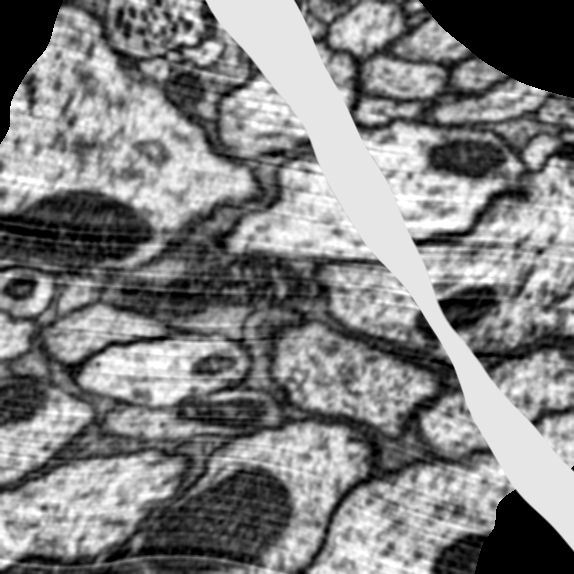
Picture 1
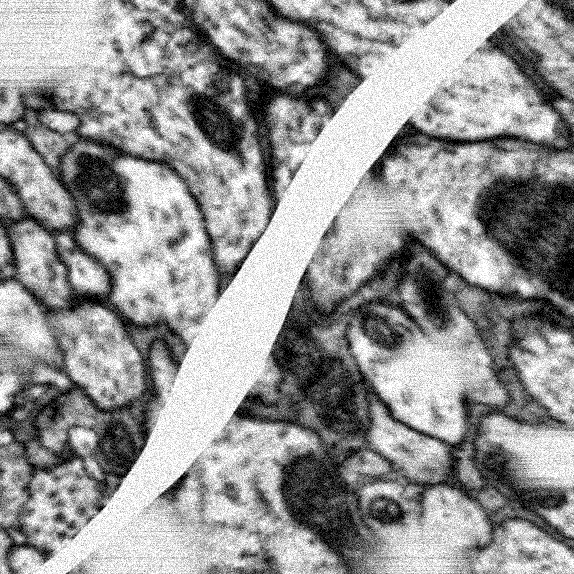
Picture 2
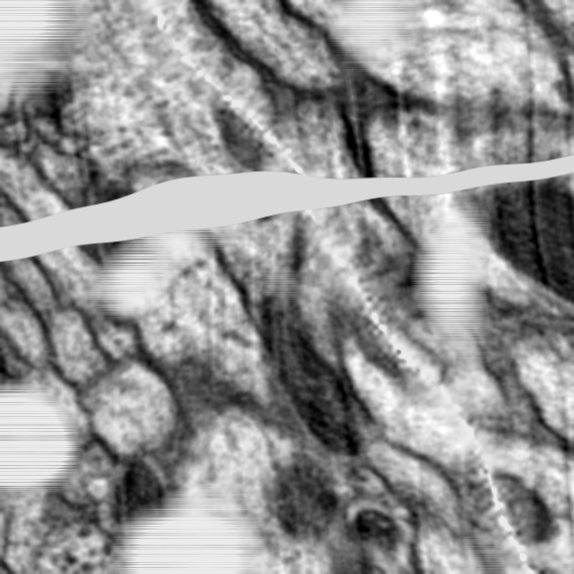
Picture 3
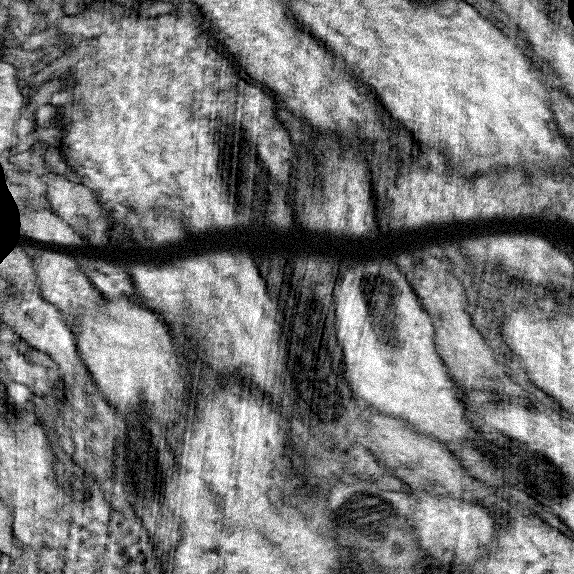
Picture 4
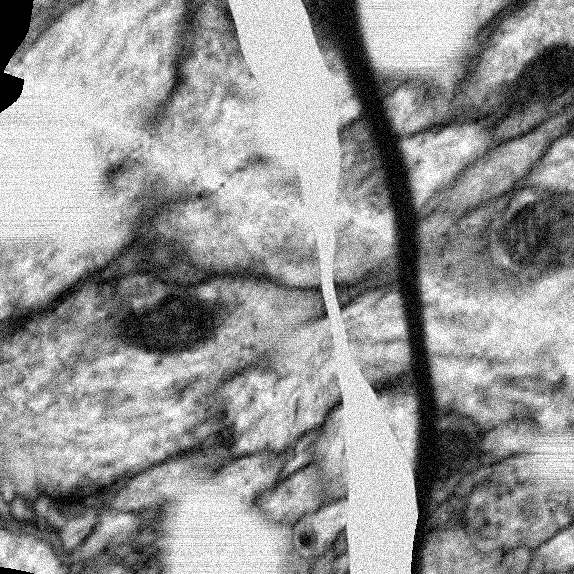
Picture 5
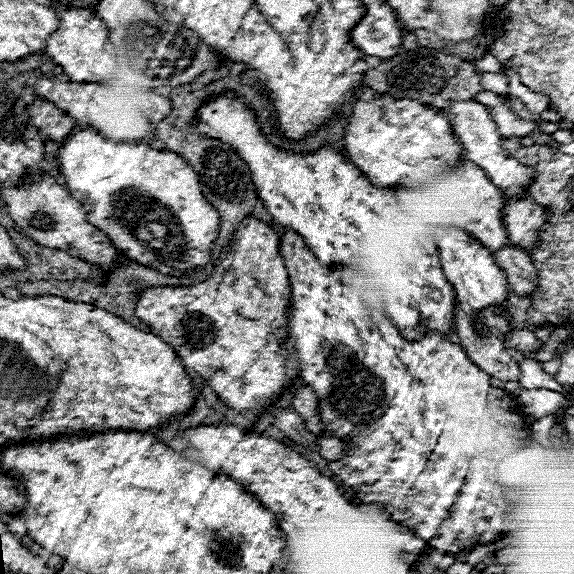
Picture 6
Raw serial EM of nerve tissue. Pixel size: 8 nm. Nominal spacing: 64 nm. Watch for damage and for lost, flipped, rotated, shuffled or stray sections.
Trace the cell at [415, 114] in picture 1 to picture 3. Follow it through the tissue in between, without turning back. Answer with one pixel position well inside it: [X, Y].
[121, 343]

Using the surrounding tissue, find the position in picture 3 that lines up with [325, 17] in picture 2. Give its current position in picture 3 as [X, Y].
[329, 14]

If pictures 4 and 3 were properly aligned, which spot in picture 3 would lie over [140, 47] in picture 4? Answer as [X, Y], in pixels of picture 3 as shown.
[148, 24]

